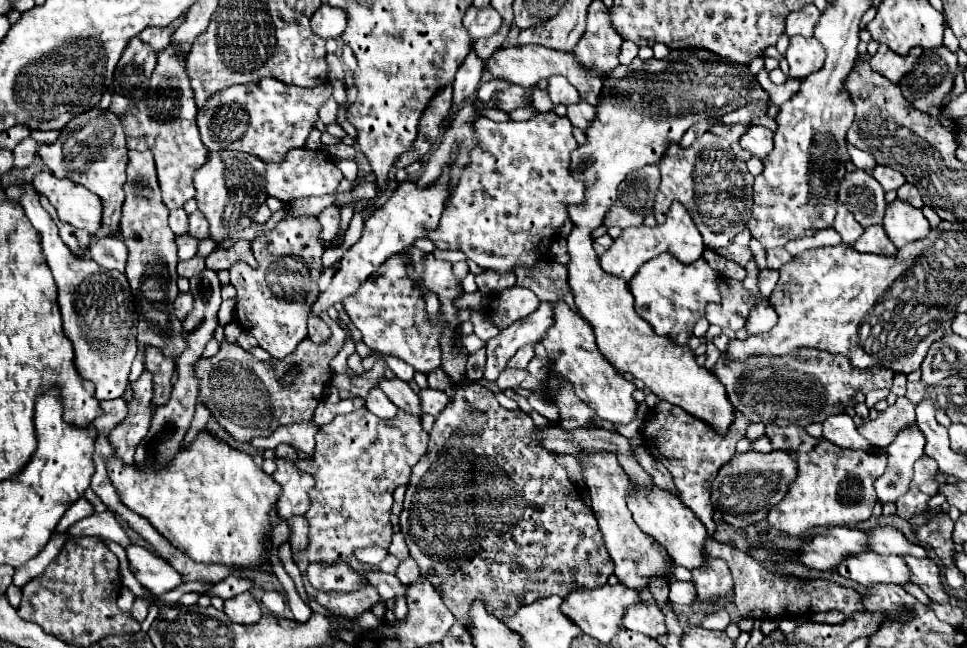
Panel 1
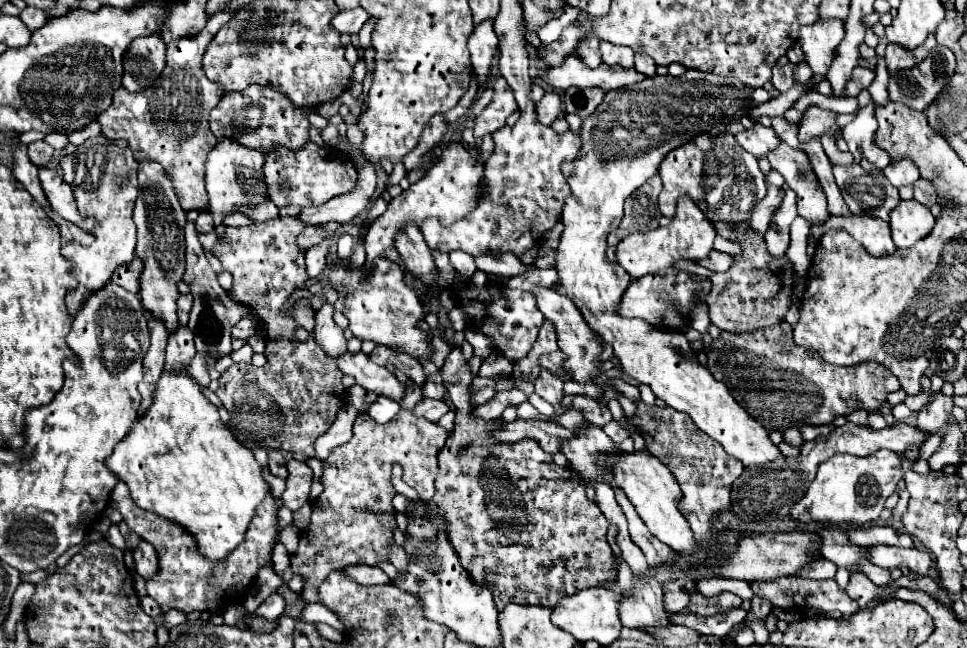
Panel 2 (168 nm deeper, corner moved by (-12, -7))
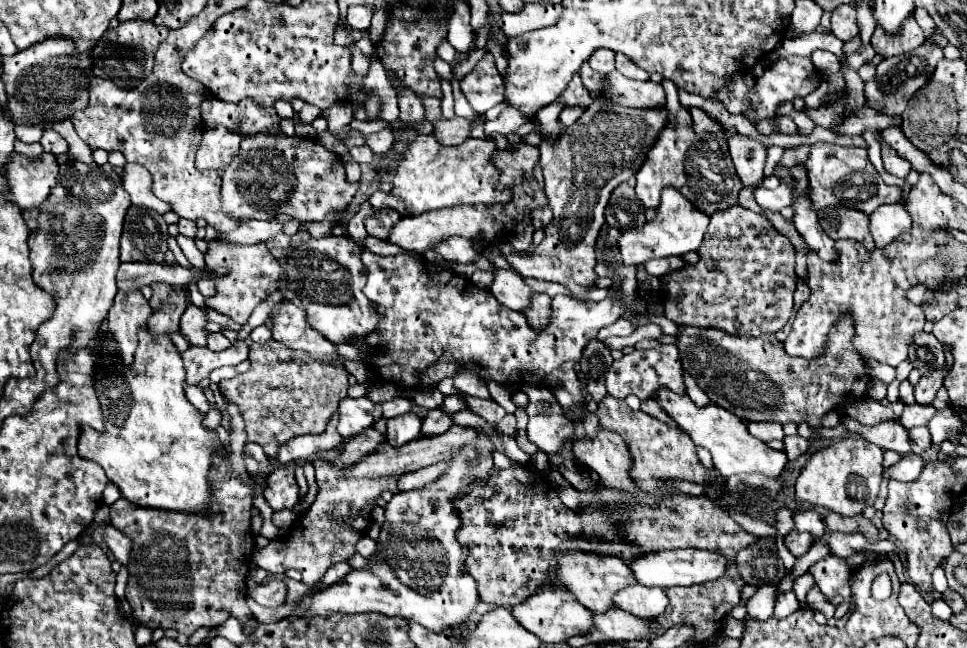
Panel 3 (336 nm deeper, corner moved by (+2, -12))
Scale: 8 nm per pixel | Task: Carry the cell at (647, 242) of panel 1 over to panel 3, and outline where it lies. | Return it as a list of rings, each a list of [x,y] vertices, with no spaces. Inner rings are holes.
[[[666,188],[662,192],[662,202],[656,210],[656,218],[648,224],[644,224],[638,230],[628,230],[620,236],[618,240],[618,248],[624,260],[624,266],[632,266],[632,264],[642,264],[654,258],[666,258],[666,256],[682,256],[688,254],[692,250],[698,250],[702,240],[704,240],[704,232],[708,226],[710,218],[704,216],[702,212],[696,212],[696,208],[676,190]]]

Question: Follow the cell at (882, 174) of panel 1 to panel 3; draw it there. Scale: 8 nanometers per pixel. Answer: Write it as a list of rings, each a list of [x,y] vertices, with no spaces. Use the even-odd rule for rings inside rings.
[[[882,144],[882,162],[886,172],[896,178],[906,178],[910,172],[910,164],[904,158],[896,156],[896,152],[892,152],[892,148],[888,148],[886,144]]]

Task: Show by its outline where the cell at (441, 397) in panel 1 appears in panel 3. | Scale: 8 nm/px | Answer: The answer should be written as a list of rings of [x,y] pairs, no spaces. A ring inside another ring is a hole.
[[[414,412],[390,418],[386,424],[386,436],[388,436],[388,444],[392,446],[402,446],[414,438],[420,436],[422,430],[422,418]]]

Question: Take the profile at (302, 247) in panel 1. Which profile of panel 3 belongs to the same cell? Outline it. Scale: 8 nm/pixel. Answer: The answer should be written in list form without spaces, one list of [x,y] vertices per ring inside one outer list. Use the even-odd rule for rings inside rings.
[[[212,240],[208,246],[208,252],[204,254],[204,260],[208,264],[208,270],[214,272],[216,268],[226,268],[228,274],[214,278],[216,294],[206,298],[206,306],[212,310],[218,310],[220,314],[230,316],[238,324],[246,324],[254,308],[264,302],[270,292],[278,290],[282,284],[282,266],[278,260],[270,254],[266,244],[252,244],[252,246],[238,246],[238,244],[226,244],[222,240]]]

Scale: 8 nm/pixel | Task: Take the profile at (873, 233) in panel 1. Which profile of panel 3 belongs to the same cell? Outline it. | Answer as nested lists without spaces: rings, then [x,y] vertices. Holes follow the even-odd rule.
[[[822,208],[818,210],[820,226],[832,240],[852,238],[860,242],[866,250],[874,250],[876,244],[870,234],[870,218],[864,212],[856,212],[850,208]]]

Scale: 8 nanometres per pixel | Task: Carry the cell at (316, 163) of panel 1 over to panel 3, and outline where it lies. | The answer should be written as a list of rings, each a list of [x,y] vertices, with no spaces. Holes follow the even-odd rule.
[[[254,136],[254,140],[242,140],[240,154],[228,166],[228,172],[222,176],[222,208],[236,220],[274,220],[276,214],[288,214],[300,222],[316,222],[326,218],[332,212],[340,212],[350,204],[358,190],[358,184],[348,184],[344,180],[344,164],[340,156],[320,148],[316,138],[300,136]]]

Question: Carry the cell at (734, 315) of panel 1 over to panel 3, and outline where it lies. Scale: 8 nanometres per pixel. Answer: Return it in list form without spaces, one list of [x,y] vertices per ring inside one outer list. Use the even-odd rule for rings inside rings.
[[[742,206],[728,208],[724,212],[714,212],[698,254],[700,254],[698,264],[686,266],[684,270],[666,276],[664,316],[668,320],[682,326],[718,328],[738,336],[774,334],[788,322],[792,314],[792,294],[796,288],[794,246],[762,214],[756,214]],[[720,260],[730,262],[722,266],[718,264]]]

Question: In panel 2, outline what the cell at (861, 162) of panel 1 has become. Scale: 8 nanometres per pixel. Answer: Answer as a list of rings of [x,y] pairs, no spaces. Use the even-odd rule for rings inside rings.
[[[870,101],[864,109],[860,109],[856,119],[842,129],[842,137],[848,143],[848,149],[854,155],[856,163],[868,161],[878,169],[884,169],[892,159],[890,155],[886,155],[886,151],[880,151],[880,147],[874,143],[876,129],[878,123],[874,119],[874,103]]]

